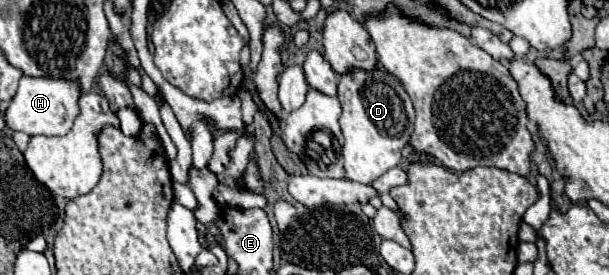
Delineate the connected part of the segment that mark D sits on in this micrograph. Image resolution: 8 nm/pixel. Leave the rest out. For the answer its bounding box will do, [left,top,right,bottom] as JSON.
[339,68,413,184]

